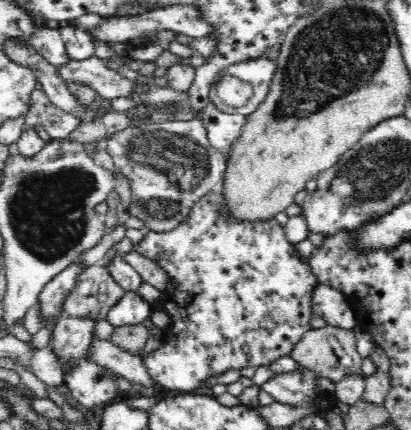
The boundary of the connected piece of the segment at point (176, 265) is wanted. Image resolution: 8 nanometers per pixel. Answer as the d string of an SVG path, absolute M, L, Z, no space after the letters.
M213 190L203 195L203 197L195 203L191 213L186 220L183 220L177 227L171 228L166 232L156 232L153 230L147 230L144 234L144 238L139 243L133 244L133 250L137 251L141 255L152 259L157 263L165 273L167 273L167 279L169 279L169 285L167 289L161 293L161 299L163 299L163 305L165 305L165 312L171 315L171 337L165 340L163 347L145 355L143 357L143 363L149 374L153 376L153 379L166 389L173 389L173 391L195 391L207 385L209 381L221 377L225 371L231 371L231 369L245 369L245 367L269 367L273 365L275 361L283 359L283 357L291 357L291 353L295 351L295 345L303 339L303 335L307 334L307 331L311 331L311 317L314 317L313 312L313 293L315 289L321 284L317 275L309 268L305 257L297 250L297 245L287 236L285 226L281 225L275 216L267 219L260 220L243 220L243 218L237 218L229 212L229 206L225 202L225 192L221 190Z

